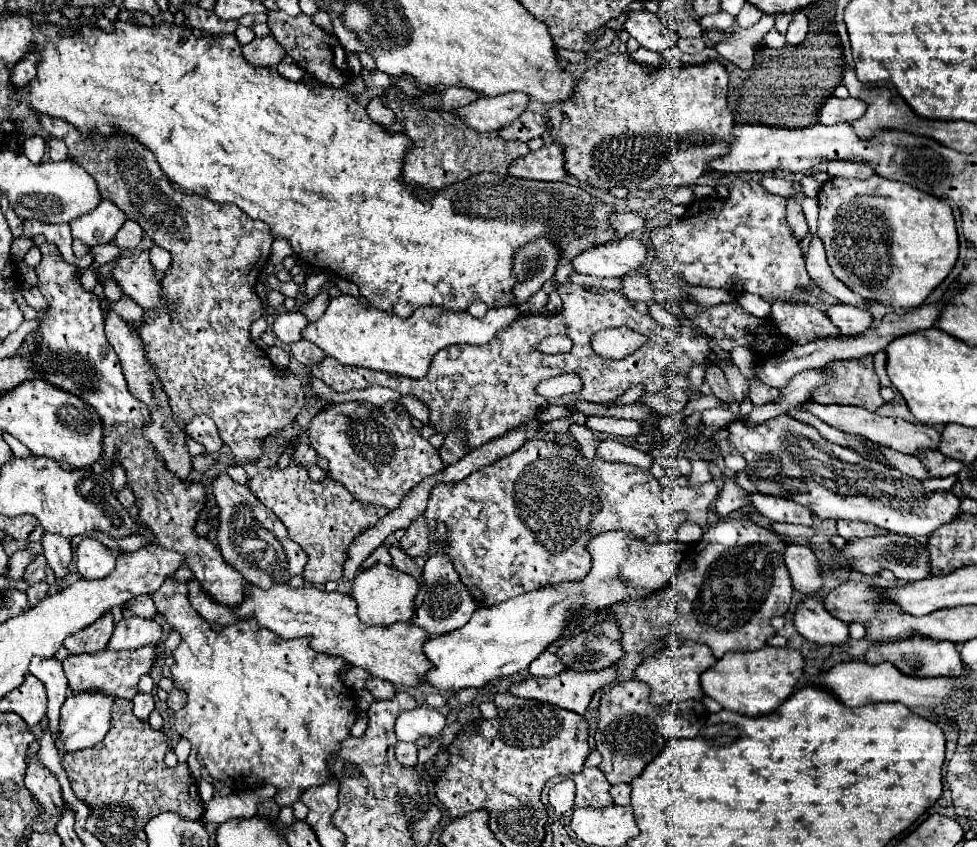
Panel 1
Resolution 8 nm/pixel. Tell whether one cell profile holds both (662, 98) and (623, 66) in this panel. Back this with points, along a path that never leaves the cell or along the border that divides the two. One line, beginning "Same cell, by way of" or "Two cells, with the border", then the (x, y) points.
Same cell, by way of (645, 95), (624, 76)

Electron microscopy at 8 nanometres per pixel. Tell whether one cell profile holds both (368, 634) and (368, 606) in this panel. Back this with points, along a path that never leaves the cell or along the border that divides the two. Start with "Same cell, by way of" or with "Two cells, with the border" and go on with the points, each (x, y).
Two cells, with the border (350, 593), (351, 596), (355, 599), (355, 602), (357, 603), (356, 609), (358, 617), (365, 624), (382, 626), (396, 624), (400, 621), (410, 622)

